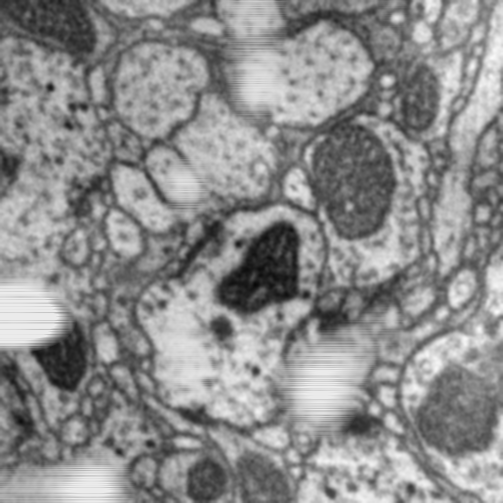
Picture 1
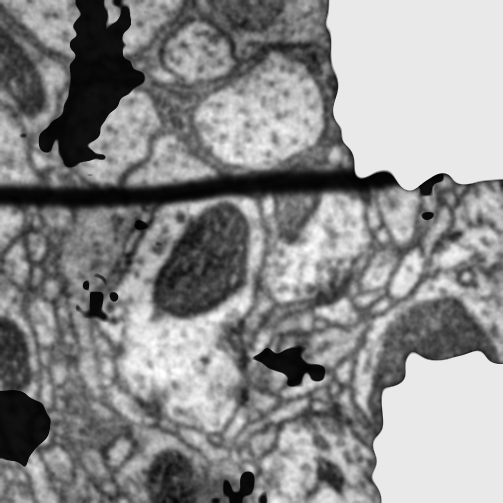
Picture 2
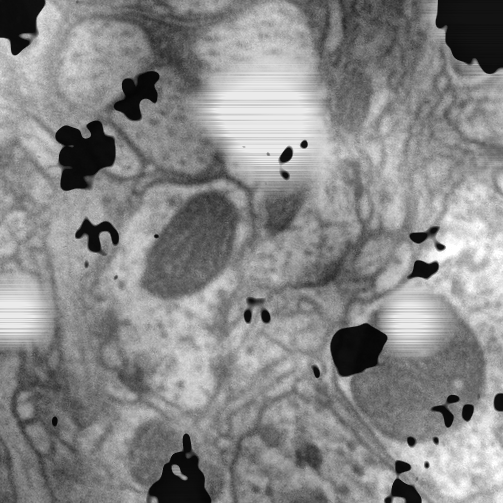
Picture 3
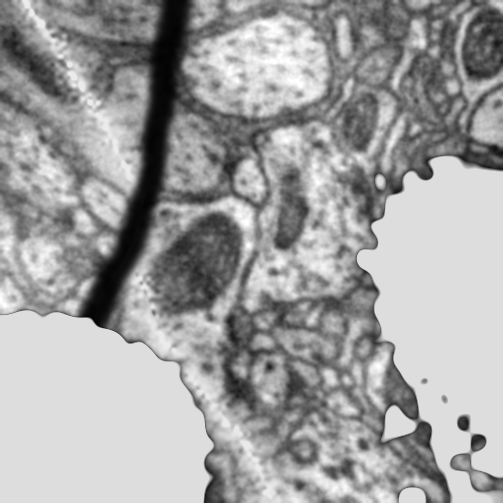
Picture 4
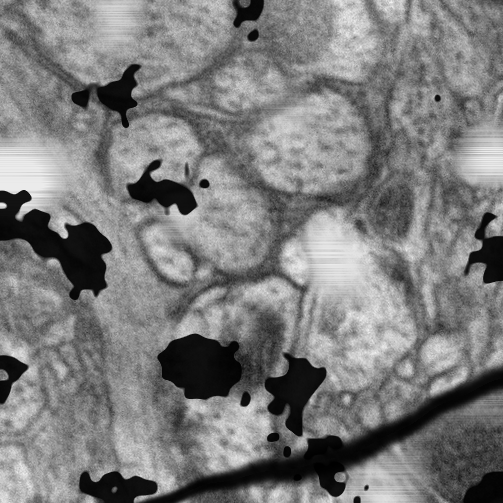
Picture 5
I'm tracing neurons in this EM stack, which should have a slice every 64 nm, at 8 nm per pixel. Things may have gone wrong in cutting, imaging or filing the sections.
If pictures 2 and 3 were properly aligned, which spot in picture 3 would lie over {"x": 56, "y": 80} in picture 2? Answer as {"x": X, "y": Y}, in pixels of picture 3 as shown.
{"x": 47, "y": 17}

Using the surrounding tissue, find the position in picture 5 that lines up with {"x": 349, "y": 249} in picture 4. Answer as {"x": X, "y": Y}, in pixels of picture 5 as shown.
{"x": 387, "y": 339}

